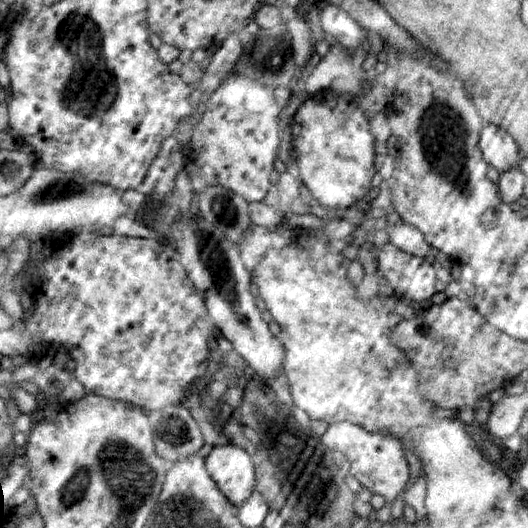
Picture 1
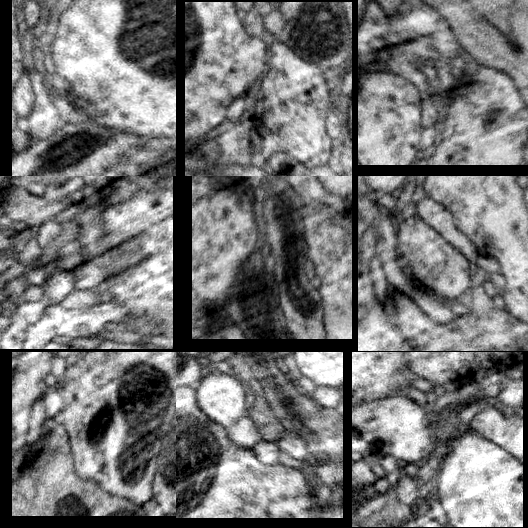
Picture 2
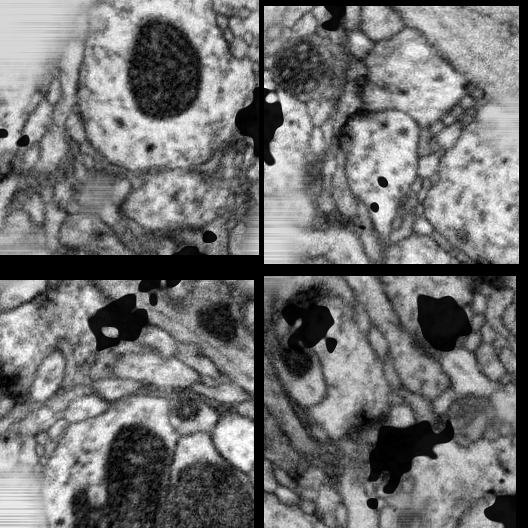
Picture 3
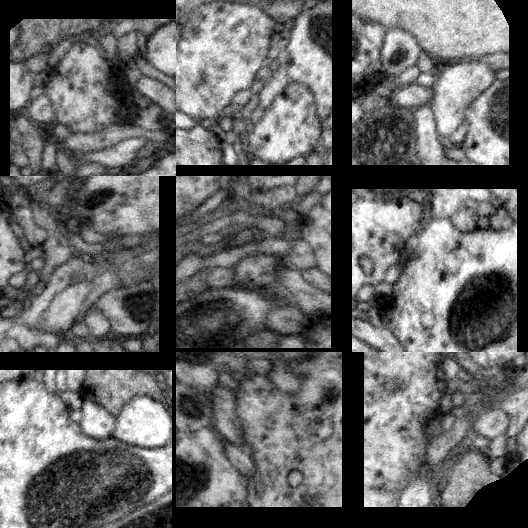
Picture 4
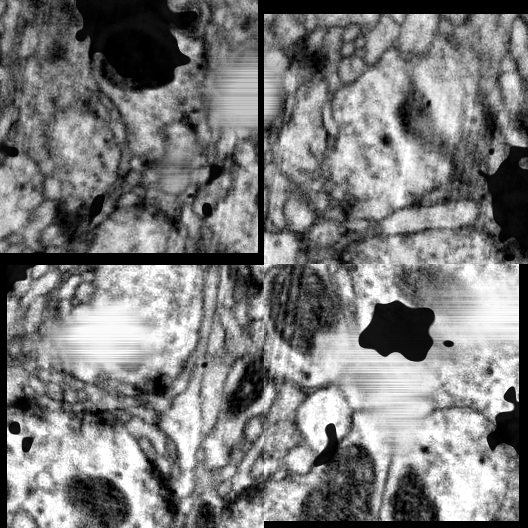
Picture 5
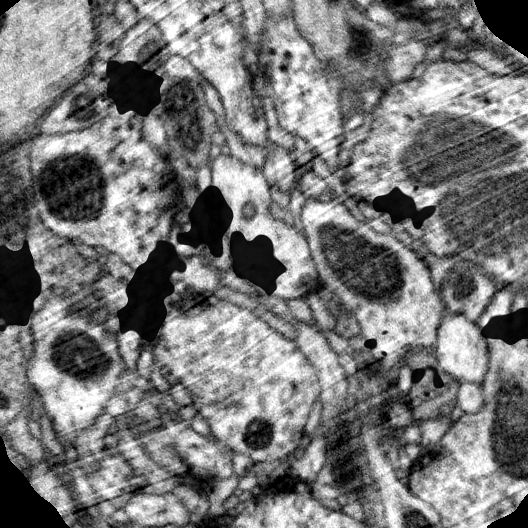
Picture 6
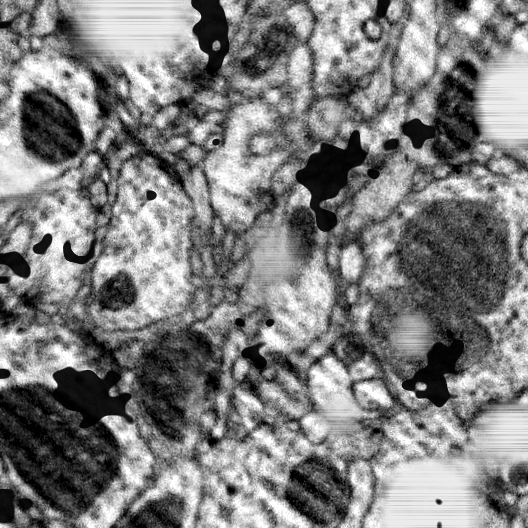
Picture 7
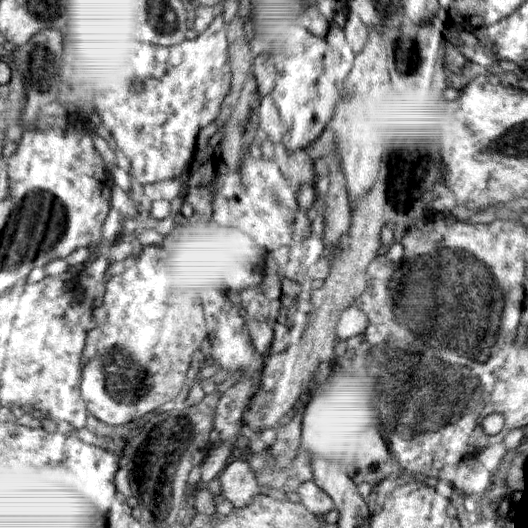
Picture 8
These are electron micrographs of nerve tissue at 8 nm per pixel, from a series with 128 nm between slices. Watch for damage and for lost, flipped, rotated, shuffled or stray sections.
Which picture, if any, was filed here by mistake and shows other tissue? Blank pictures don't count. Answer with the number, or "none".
none

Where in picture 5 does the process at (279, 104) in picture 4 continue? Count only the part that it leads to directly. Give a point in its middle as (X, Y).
(182, 143)

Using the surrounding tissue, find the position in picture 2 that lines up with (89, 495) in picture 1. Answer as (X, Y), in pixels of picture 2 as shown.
(114, 422)

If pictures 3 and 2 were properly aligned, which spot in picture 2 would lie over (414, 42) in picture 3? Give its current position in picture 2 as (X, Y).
(415, 13)

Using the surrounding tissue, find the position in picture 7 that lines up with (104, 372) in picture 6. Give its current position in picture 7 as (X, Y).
(58, 146)

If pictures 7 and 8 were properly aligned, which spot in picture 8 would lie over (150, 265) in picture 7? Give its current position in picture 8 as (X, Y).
(144, 354)

